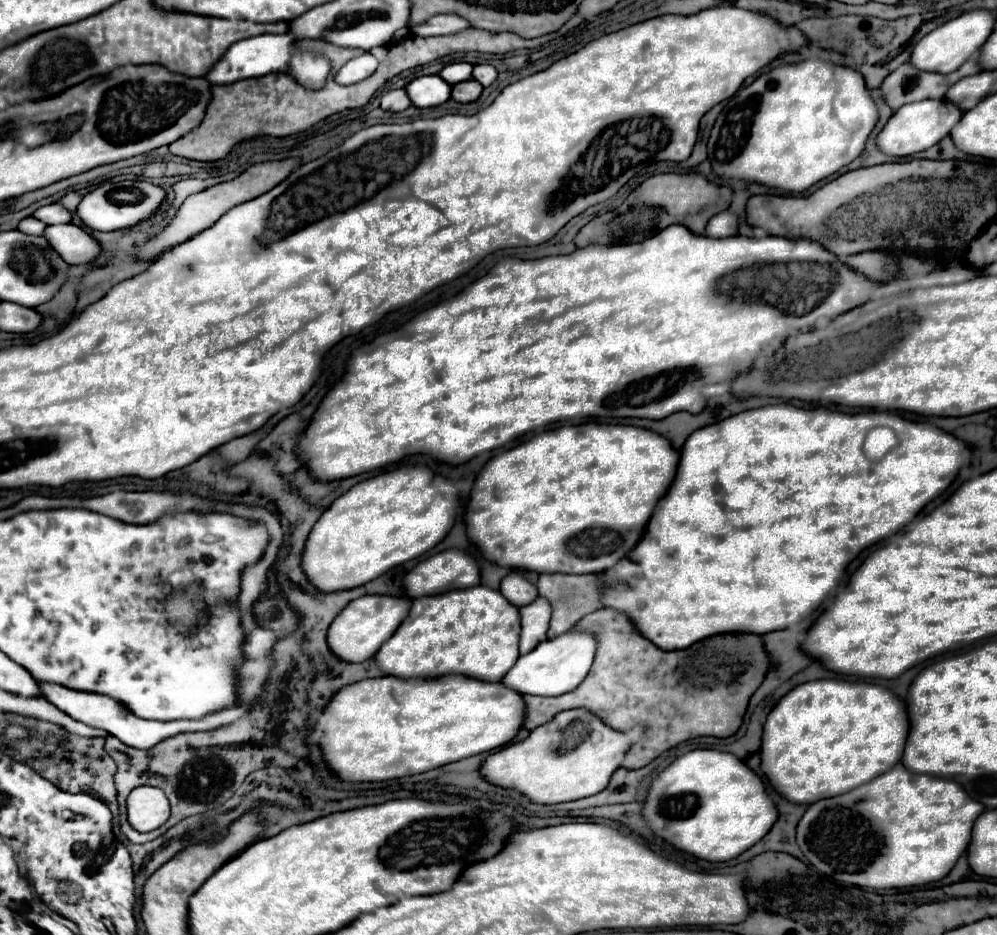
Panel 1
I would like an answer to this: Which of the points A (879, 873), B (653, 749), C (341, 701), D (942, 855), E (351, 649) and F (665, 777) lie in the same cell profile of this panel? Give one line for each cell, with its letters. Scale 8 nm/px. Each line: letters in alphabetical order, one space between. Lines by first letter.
A D
B
C
E
F

